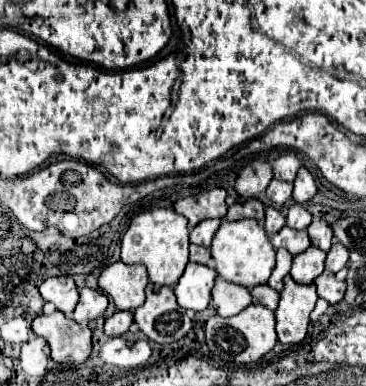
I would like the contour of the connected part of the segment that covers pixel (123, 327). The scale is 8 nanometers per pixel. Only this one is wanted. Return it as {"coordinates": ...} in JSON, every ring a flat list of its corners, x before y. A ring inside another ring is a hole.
{"coordinates":[[116,311,112,317,106,319,104,333,110,337,120,337,120,335,128,333,132,323,134,323,134,315,130,311]]}

